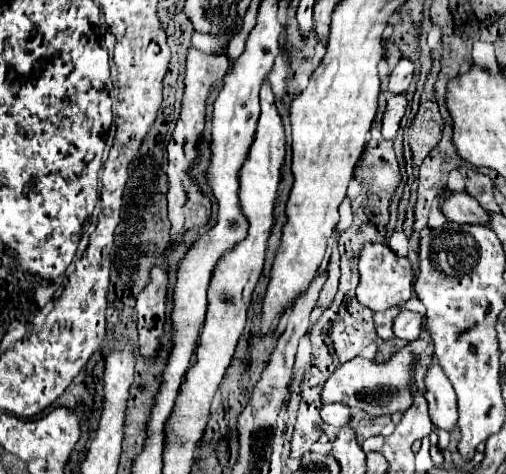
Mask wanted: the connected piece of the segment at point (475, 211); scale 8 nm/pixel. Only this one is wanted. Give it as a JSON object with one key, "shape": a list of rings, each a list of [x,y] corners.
{"shape":[[[458,191],[450,193],[446,197],[446,201],[440,205],[440,211],[448,221],[454,221],[454,223],[482,223],[482,225],[488,225],[488,221],[490,221],[488,211],[484,211],[478,205],[478,201],[474,197],[470,197],[468,193],[458,193]]]}

